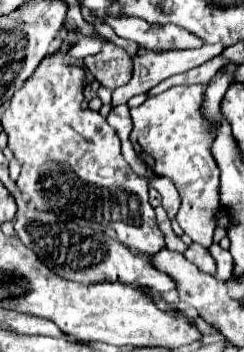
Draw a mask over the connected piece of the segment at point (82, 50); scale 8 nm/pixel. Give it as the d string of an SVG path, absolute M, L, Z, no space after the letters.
M81 35L79 41L77 41L77 45L69 51L69 55L71 55L73 61L75 61L75 59L85 59L87 55L99 53L101 43L103 43L103 37L83 37L83 35Z

